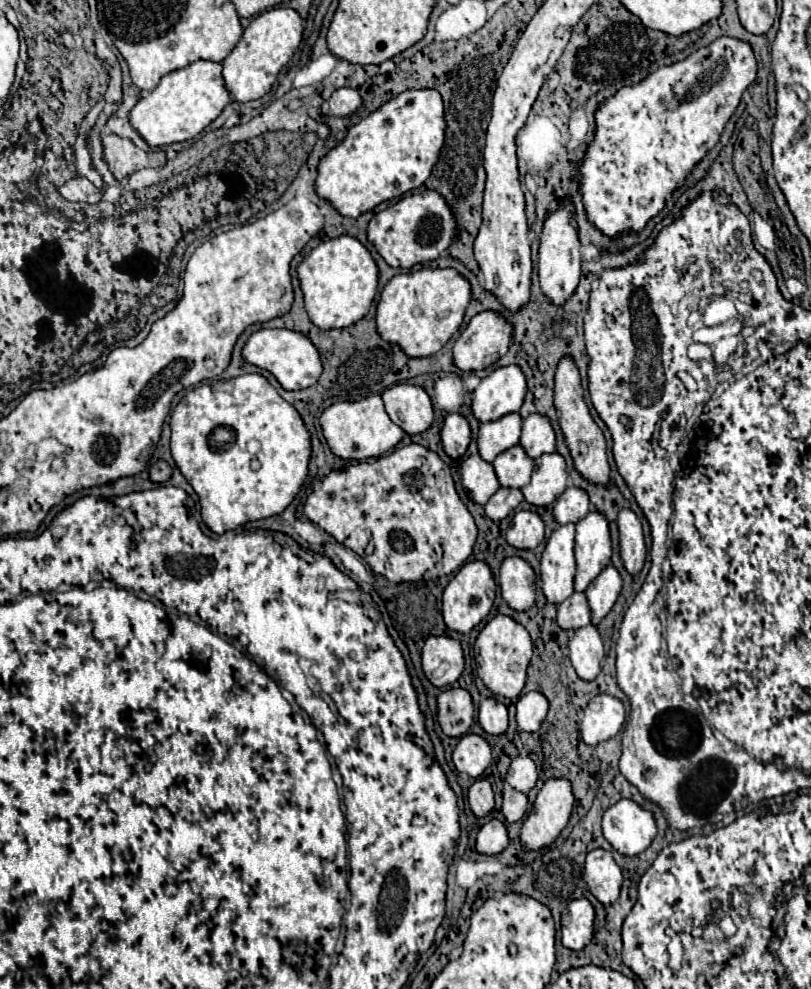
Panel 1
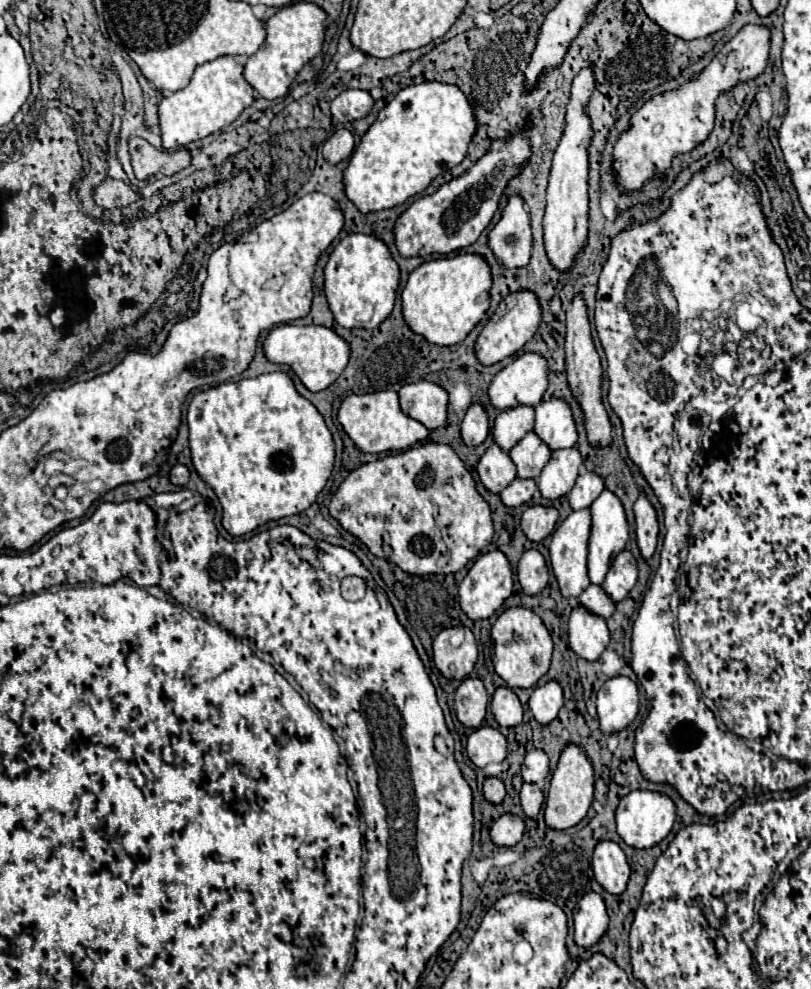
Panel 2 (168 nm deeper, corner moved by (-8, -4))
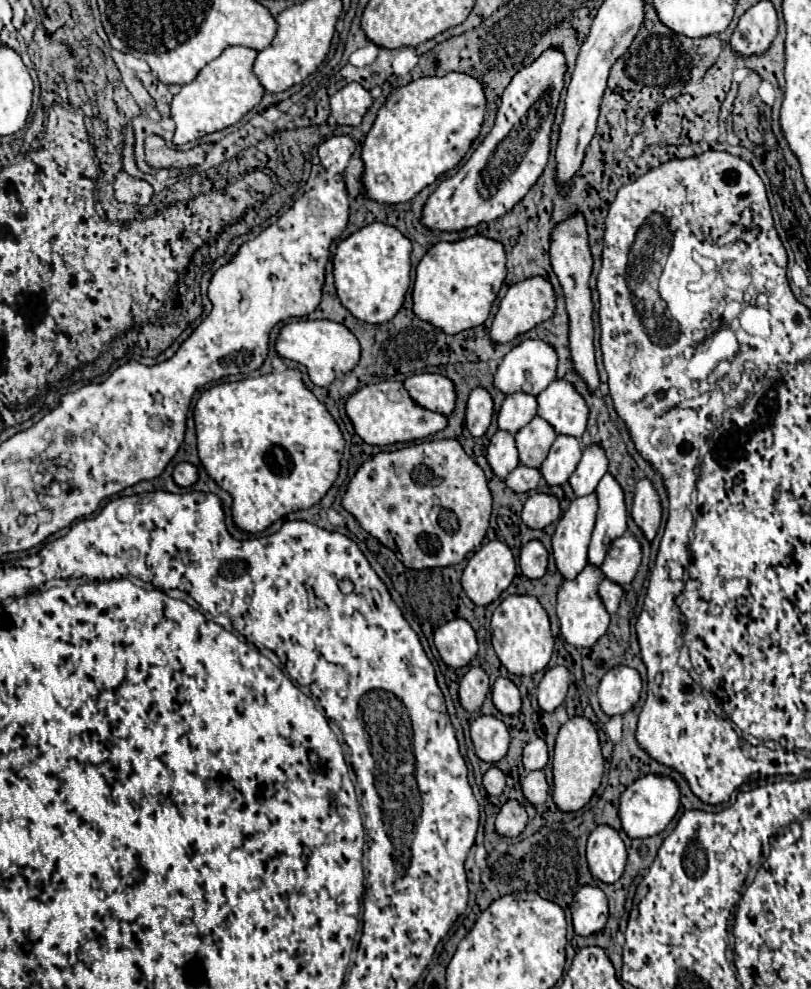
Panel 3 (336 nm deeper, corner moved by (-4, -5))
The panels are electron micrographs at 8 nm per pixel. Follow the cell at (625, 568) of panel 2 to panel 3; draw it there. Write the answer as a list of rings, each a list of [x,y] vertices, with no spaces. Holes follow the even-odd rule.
[[[624,533],[624,537],[618,537],[612,547],[606,553],[604,565],[600,567],[604,577],[618,583],[628,585],[632,583],[638,567],[640,567],[640,543],[632,533]]]

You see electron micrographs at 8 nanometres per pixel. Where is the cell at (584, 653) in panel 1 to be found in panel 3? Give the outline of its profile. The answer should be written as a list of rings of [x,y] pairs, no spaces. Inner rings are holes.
[[[588,565],[574,581],[564,581],[560,591],[558,591],[556,611],[558,611],[562,637],[578,649],[592,647],[606,633],[608,623],[610,623],[610,615],[606,613],[606,609],[604,609],[604,605],[596,593],[600,579],[602,579],[602,571],[598,567]]]

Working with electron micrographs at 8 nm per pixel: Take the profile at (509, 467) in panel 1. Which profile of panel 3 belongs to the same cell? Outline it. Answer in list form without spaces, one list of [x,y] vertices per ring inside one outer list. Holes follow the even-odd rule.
[[[534,417],[524,429],[516,433],[516,449],[520,465],[538,469],[546,459],[554,439],[556,439],[554,429],[544,419]]]

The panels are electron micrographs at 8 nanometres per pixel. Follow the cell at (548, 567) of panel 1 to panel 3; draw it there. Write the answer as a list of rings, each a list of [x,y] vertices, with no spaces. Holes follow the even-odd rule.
[[[596,495],[578,497],[564,511],[552,535],[552,555],[564,579],[576,579],[588,565],[586,553],[596,521]]]

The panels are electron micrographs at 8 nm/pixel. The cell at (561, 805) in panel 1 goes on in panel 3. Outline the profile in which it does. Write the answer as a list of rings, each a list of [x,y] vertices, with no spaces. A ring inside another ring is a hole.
[[[574,717],[568,719],[556,737],[556,747],[554,747],[554,757],[552,757],[552,773],[554,773],[554,805],[560,811],[578,811],[582,809],[594,791],[600,787],[600,779],[604,773],[604,759],[600,753],[600,743],[598,743],[598,733],[592,727],[592,723],[584,717]]]

